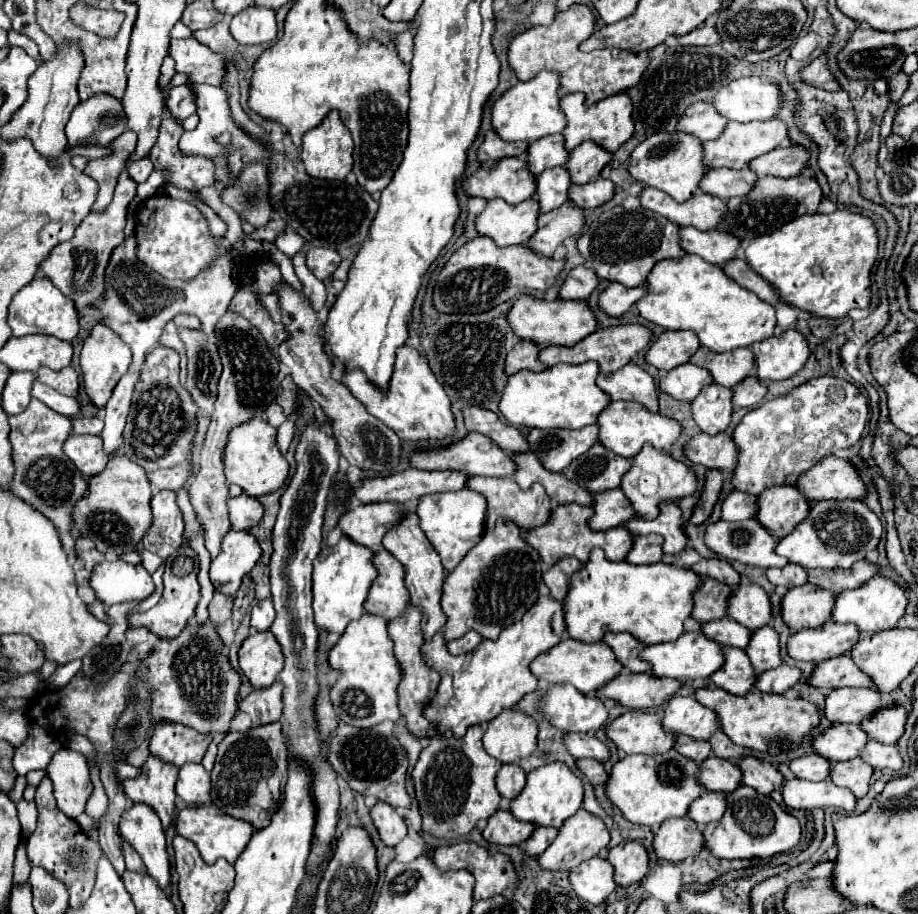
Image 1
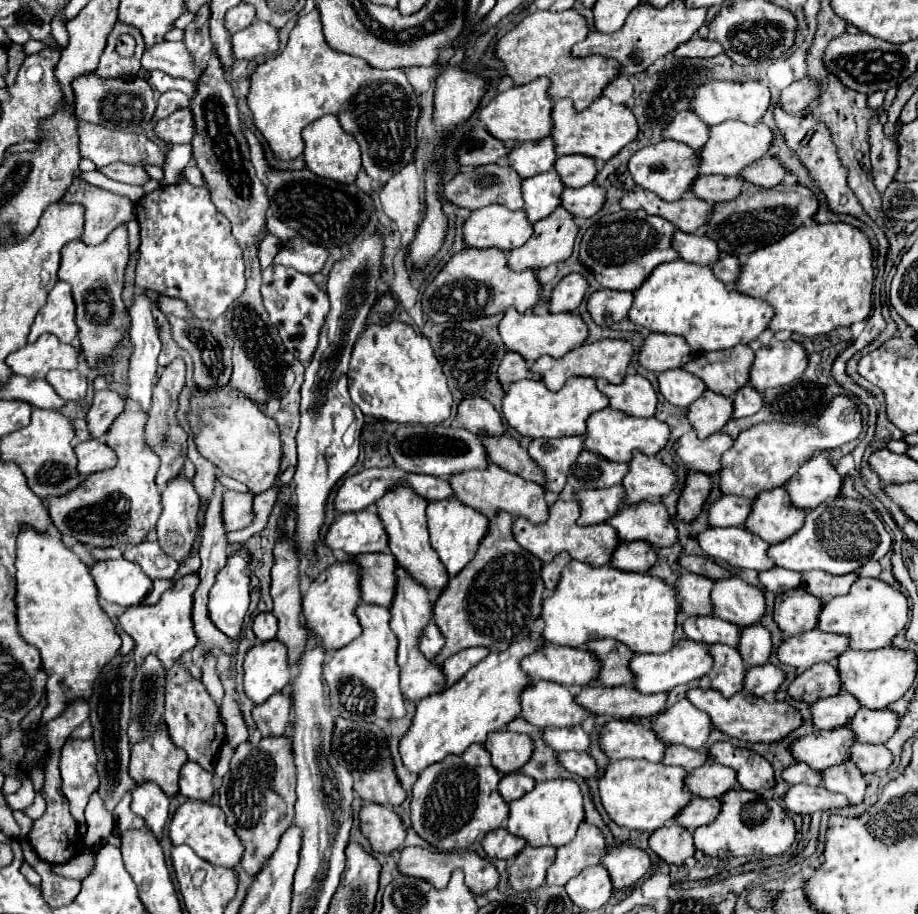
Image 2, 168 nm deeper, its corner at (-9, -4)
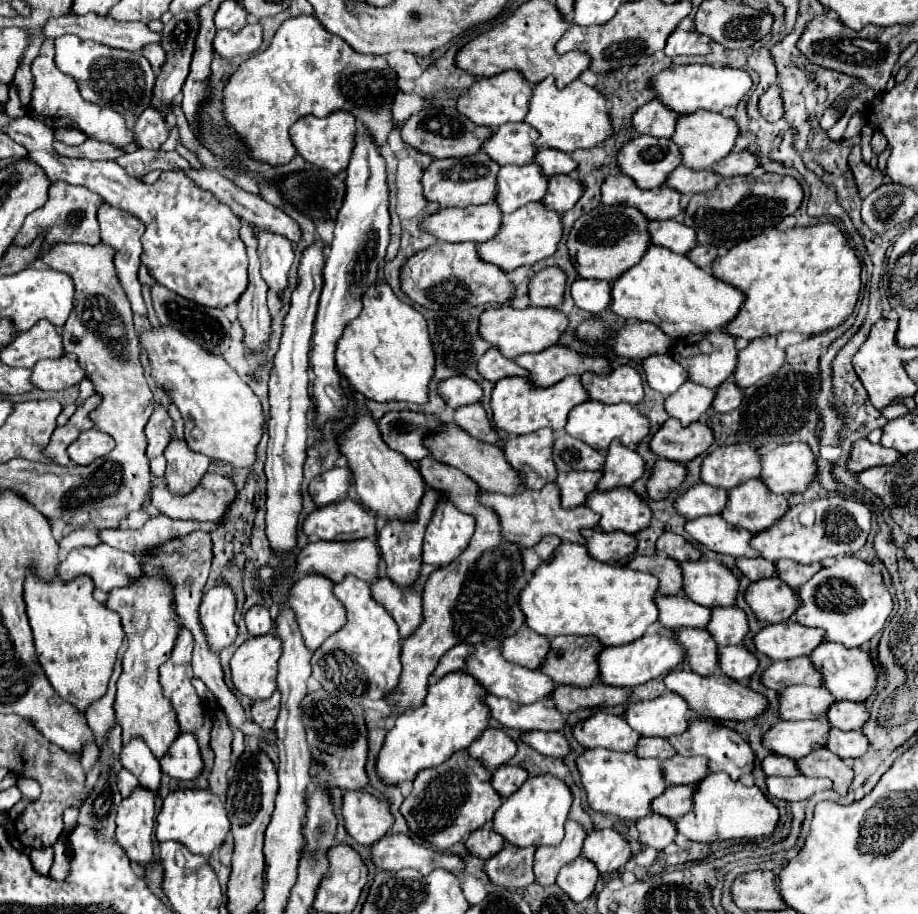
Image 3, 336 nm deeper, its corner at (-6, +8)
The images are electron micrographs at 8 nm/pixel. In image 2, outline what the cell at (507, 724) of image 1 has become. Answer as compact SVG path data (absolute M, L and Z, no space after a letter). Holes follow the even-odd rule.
M499 730L487 736L485 748L491 752L491 762L501 774L521 770L533 754L533 738L519 732Z

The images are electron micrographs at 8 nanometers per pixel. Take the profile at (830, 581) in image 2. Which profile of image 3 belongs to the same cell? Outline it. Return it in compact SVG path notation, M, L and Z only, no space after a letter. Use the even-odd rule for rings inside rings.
M778 560L776 562L776 574L782 582L786 582L790 588L800 588L806 580L810 580L810 576L814 576L814 572L818 572L818 568L822 568L820 564L794 564L792 560Z

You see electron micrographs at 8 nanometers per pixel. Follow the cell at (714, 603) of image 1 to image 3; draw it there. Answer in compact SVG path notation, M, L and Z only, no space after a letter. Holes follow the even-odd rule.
M634 556L630 562L626 562L626 566L656 576L660 594L678 594L682 590L682 574L678 572L678 562L670 560L668 556Z

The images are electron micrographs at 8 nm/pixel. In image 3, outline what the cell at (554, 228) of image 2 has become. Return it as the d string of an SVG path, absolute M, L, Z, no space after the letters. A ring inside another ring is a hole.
M534 202L534 204L526 204L526 206L518 208L514 214L502 216L502 226L500 226L498 234L494 238L490 238L488 242L480 244L478 256L480 256L480 260L496 264L500 270L510 274L512 270L516 270L520 266L532 266L540 260L552 256L556 252L560 238L562 238L560 214L546 212L546 208L542 208L542 204Z

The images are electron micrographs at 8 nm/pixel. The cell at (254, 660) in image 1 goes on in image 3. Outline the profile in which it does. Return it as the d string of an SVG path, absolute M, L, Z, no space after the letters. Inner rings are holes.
M250 636L230 660L234 688L250 700L270 698L278 688L276 674L280 654L282 644L278 636Z

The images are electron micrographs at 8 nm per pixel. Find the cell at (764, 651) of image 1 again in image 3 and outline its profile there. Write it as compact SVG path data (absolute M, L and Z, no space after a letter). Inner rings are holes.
M736 606L712 608L706 630L716 640L718 646L742 644L744 636L748 634L748 620L746 620L746 614Z

